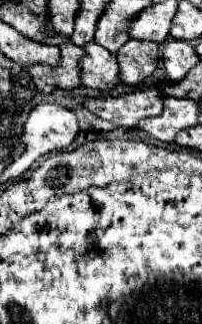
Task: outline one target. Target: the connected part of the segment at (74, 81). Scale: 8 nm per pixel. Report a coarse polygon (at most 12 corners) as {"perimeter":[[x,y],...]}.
{"perimeter":[[61,45],[61,65],[33,65],[29,75],[41,93],[81,85],[83,47]]}

